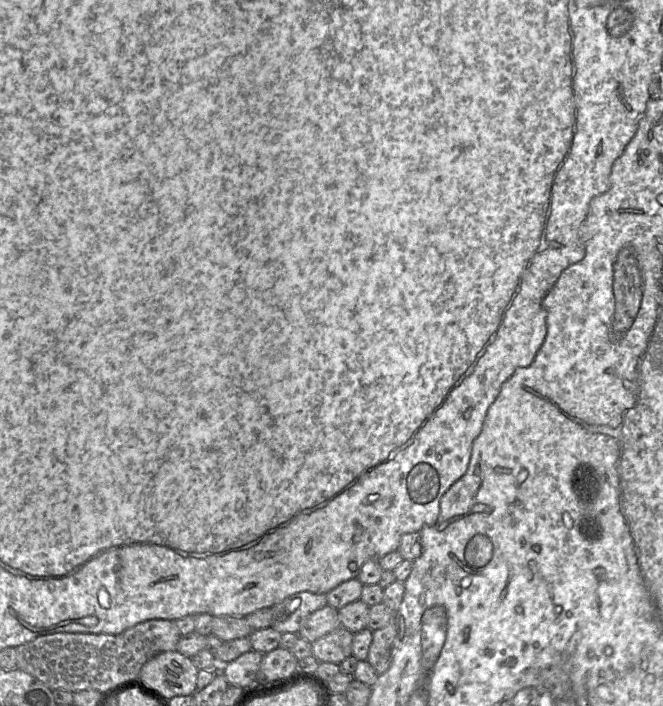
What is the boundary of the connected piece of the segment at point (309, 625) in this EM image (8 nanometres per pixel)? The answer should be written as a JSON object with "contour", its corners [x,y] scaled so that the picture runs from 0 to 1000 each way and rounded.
{"contour":[[[492,857],[460,877],[449,899],[452,904],[472,911],[513,888],[514,881],[510,864]]]}

